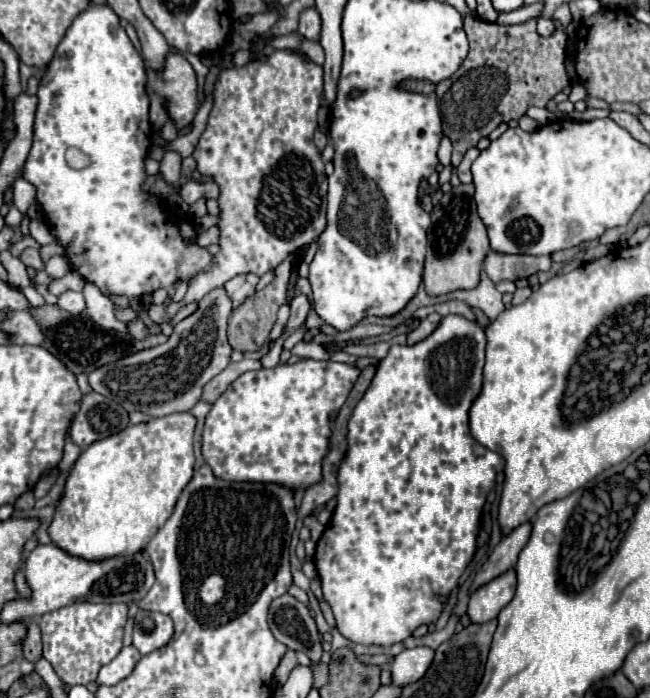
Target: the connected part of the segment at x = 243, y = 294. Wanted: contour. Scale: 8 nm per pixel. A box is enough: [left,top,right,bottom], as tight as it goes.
[224,274,258,308]

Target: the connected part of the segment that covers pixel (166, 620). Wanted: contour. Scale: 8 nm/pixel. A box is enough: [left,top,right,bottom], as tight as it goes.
[134,610,172,654]

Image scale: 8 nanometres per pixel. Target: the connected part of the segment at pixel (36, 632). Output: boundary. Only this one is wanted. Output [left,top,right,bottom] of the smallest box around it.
[24,618,42,662]

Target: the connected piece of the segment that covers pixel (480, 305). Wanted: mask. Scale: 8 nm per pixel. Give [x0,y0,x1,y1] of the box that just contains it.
[446,274,504,320]

